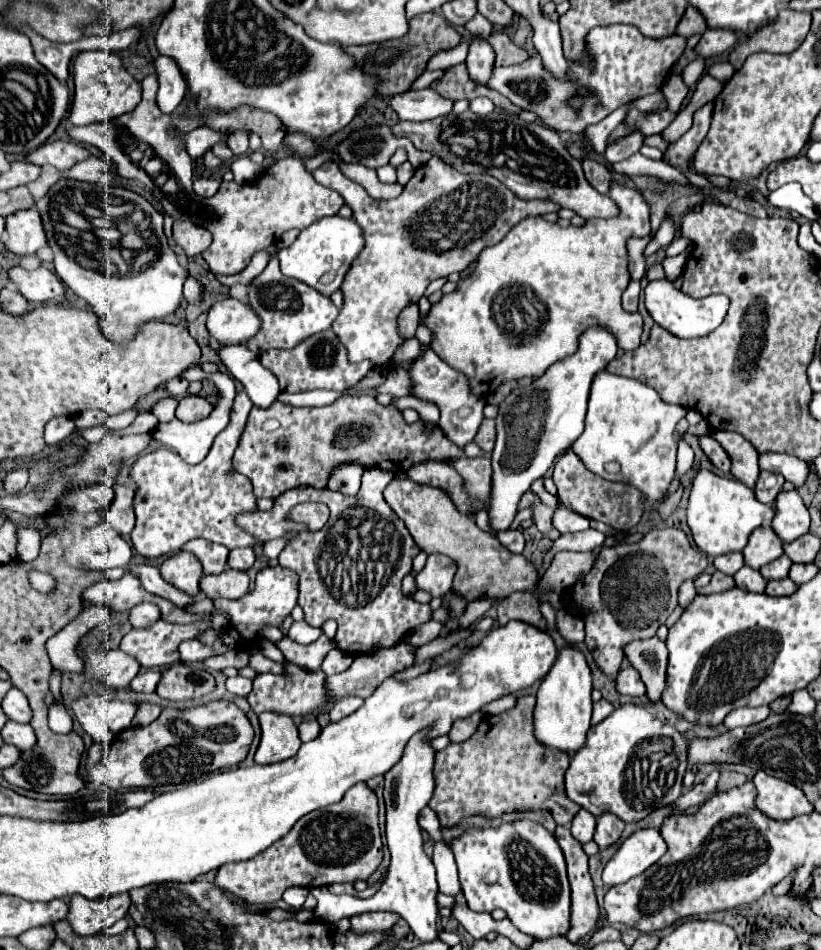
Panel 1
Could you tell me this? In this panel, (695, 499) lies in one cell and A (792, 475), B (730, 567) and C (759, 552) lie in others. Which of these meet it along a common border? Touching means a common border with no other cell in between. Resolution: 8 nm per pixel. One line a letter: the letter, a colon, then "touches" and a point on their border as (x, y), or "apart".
A: apart
B: touches (728, 553)
C: touches (753, 531)

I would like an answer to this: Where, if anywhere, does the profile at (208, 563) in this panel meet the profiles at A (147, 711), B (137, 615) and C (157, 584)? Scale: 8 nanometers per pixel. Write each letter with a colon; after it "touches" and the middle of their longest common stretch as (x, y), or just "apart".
A: apart
B: apart
C: apart

